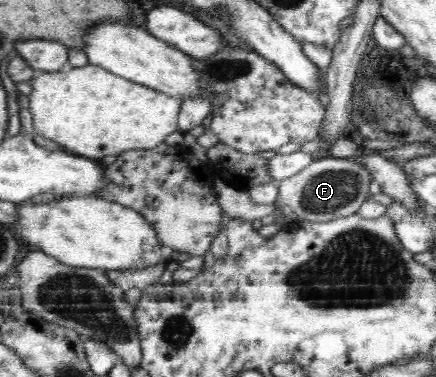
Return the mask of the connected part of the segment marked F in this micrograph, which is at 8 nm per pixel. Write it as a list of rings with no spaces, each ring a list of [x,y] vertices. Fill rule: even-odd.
[[[329,154],[317,157],[311,165],[305,167],[293,178],[280,182],[280,198],[277,206],[293,212],[297,220],[311,223],[348,217],[357,214],[370,195],[369,184],[373,181],[367,167],[357,161],[356,156],[348,159],[337,159]]]

